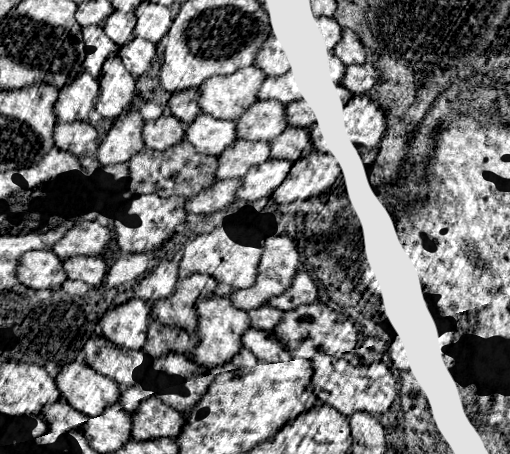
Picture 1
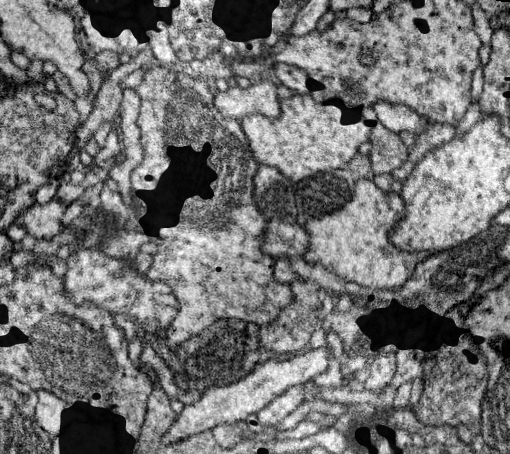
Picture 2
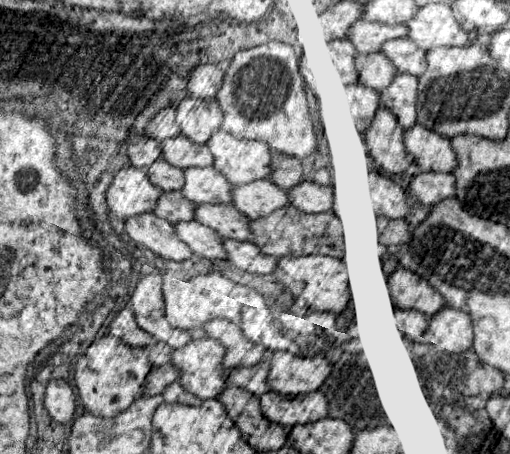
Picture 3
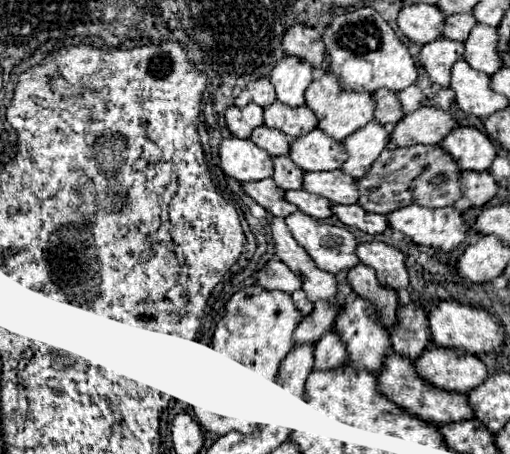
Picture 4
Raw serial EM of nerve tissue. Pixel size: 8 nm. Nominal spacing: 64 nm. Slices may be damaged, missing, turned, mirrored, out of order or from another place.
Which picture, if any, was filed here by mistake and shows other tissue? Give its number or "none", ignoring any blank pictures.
2

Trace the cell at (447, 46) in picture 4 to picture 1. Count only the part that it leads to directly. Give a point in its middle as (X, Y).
(137, 58)

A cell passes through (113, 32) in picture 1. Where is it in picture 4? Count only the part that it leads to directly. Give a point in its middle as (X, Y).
(457, 27)

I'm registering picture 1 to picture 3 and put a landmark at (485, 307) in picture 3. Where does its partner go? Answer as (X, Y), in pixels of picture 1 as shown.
(4, 245)

